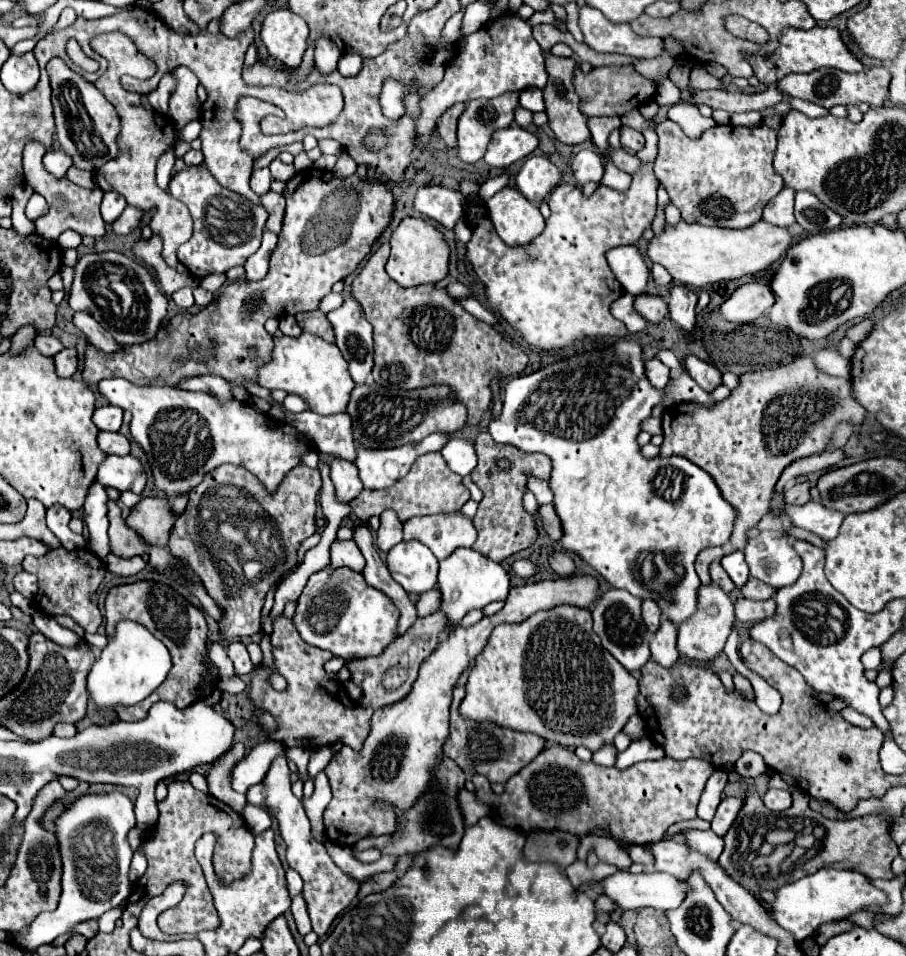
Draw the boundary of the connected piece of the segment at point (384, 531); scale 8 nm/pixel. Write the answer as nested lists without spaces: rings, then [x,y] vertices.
[[[386,509],[380,515],[380,529],[376,531],[376,547],[388,553],[400,541],[402,541],[402,523],[398,521],[394,511]]]

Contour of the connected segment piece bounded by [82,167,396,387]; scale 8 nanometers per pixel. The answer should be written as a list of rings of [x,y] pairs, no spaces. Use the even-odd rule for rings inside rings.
[[[306,169],[296,173],[284,187],[282,195],[286,197],[286,215],[284,225],[280,233],[278,247],[272,253],[270,259],[270,271],[260,281],[234,281],[220,289],[218,299],[210,303],[208,307],[200,309],[196,315],[176,315],[168,329],[160,329],[156,339],[142,343],[142,345],[130,345],[124,347],[120,353],[102,353],[96,351],[92,345],[86,347],[84,355],[84,381],[102,381],[112,377],[124,377],[136,385],[174,385],[180,379],[188,379],[192,375],[204,375],[214,373],[224,377],[226,381],[234,381],[242,385],[244,379],[256,383],[254,375],[260,363],[270,359],[272,353],[272,335],[266,333],[264,323],[270,317],[280,315],[294,315],[298,311],[316,311],[320,307],[320,301],[332,291],[332,285],[342,281],[346,275],[354,273],[360,261],[370,253],[372,243],[386,231],[386,227],[392,223],[394,217],[394,197],[388,185],[380,181],[380,177],[368,175],[366,179],[360,179],[356,173],[350,177],[336,177],[330,171],[320,169]],[[252,347],[256,347],[256,353],[248,353]]]

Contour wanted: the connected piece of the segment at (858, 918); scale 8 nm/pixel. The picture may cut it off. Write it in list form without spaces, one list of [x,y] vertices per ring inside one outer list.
[[[858,911],[858,913],[852,913],[848,919],[850,919],[854,925],[860,925],[860,927],[872,929],[876,917],[888,917],[888,915],[876,915],[876,913],[870,913],[870,911]]]

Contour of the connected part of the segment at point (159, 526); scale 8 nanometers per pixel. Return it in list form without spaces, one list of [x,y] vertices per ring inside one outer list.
[[[146,497],[138,503],[136,511],[130,513],[126,523],[136,529],[148,543],[152,545],[168,545],[168,537],[172,525],[176,521],[176,513],[172,511],[166,497]]]

